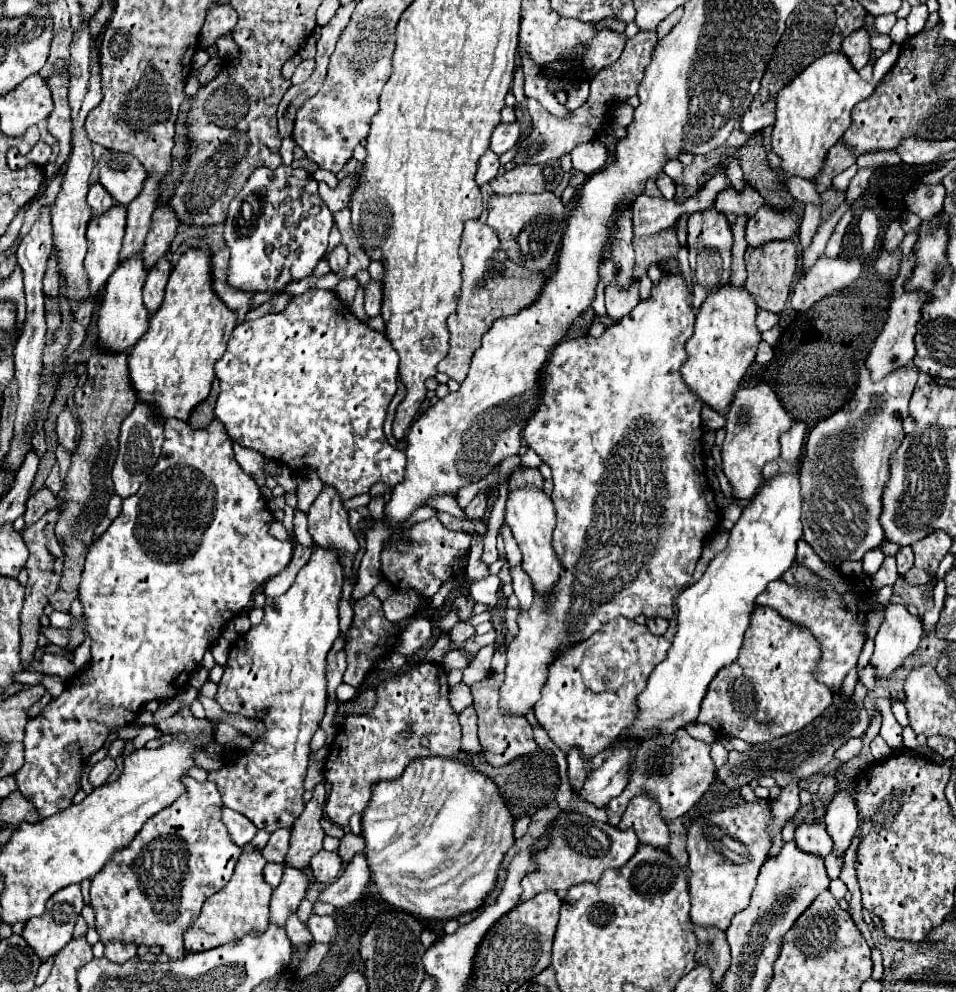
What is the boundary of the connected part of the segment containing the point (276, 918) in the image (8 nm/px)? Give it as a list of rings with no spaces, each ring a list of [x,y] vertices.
[[[284,865],[284,875],[280,885],[272,893],[270,901],[270,923],[278,927],[286,925],[286,919],[298,911],[300,901],[306,897],[308,883],[312,881],[312,871],[298,871],[294,867]]]

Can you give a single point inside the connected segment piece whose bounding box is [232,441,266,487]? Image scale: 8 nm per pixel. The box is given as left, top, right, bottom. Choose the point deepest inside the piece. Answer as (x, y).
(252, 462)

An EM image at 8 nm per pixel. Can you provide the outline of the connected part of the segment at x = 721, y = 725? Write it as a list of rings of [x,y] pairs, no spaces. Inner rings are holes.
[[[756,607],[738,659],[724,667],[708,685],[698,723],[710,725],[716,735],[738,737],[752,745],[800,731],[822,715],[834,697],[816,679],[818,661],[820,643],[806,627],[790,623],[776,609]]]

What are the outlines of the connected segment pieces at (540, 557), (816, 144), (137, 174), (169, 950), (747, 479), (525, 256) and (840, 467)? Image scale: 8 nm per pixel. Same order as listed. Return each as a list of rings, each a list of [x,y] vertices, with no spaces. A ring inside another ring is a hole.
[[[534,485],[518,487],[508,493],[504,521],[512,529],[512,535],[522,551],[522,569],[530,575],[534,589],[540,595],[548,593],[560,577],[560,561],[552,549],[552,531],[556,523],[556,511],[552,499]]]
[[[893,43],[890,51],[876,60],[875,73],[870,81],[862,81],[846,55],[828,53],[806,67],[790,85],[786,85],[776,99],[776,121],[772,131],[772,151],[782,159],[778,179],[786,183],[788,177],[802,177],[814,181],[824,167],[828,149],[842,139],[850,127],[850,111],[856,103],[872,95],[882,78],[890,71],[900,53]]]
[[[106,151],[100,159],[100,183],[122,205],[128,205],[142,191],[146,179],[144,165],[128,153]]]
[[[192,777],[184,779],[184,787],[186,791],[172,803],[172,807],[166,807],[160,815],[148,819],[148,823],[140,829],[140,835],[136,835],[124,851],[112,855],[112,863],[108,863],[100,875],[92,877],[90,903],[102,943],[132,941],[136,945],[158,945],[170,959],[182,959],[184,931],[198,917],[202,903],[230,881],[242,849],[232,841],[222,821],[224,803],[220,799],[220,791],[214,783],[200,783]]]
[[[768,385],[742,387],[736,391],[734,401],[726,413],[726,437],[722,443],[722,469],[732,485],[736,499],[752,499],[762,485],[762,467],[778,459],[778,437],[792,425],[790,415]]]
[[[518,193],[518,195],[490,195],[488,203],[488,225],[496,229],[498,239],[506,255],[520,267],[532,271],[546,271],[558,257],[562,245],[564,227],[568,225],[568,209],[562,199],[554,193]]]
[[[866,365],[860,367],[858,371],[858,383],[856,383],[856,391],[852,395],[852,399],[840,409],[836,411],[836,415],[830,415],[828,419],[822,419],[820,423],[816,423],[816,427],[812,429],[812,433],[808,435],[808,451],[804,451],[804,457],[800,461],[800,479],[802,479],[802,491],[804,491],[804,507],[802,507],[802,525],[804,525],[804,541],[808,545],[812,545],[812,549],[816,551],[816,555],[824,561],[824,563],[830,563],[834,567],[838,567],[840,563],[844,561],[862,561],[862,557],[880,547],[882,541],[884,541],[884,531],[880,527],[880,513],[882,513],[882,503],[880,503],[880,497],[882,497],[882,489],[890,477],[890,455],[900,447],[902,439],[904,439],[904,431],[902,431],[902,421],[908,417],[908,401],[912,397],[912,391],[916,387],[916,367],[902,367],[902,369],[896,369],[892,373],[888,373],[884,379],[880,381],[872,381],[870,377],[870,371]]]

